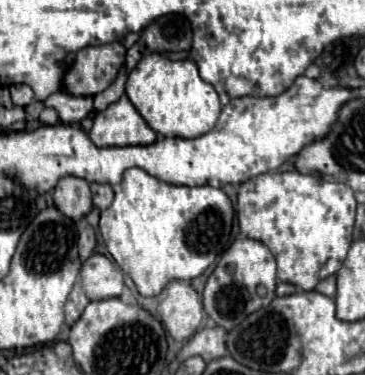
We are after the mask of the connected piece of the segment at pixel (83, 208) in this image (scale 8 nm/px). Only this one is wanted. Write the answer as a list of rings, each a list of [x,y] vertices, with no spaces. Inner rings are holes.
[[[63,177],[53,193],[53,201],[55,207],[59,211],[63,211],[63,215],[67,215],[73,221],[79,221],[81,217],[85,217],[93,205],[91,205],[91,191],[89,191],[89,183],[85,179],[79,177]]]

